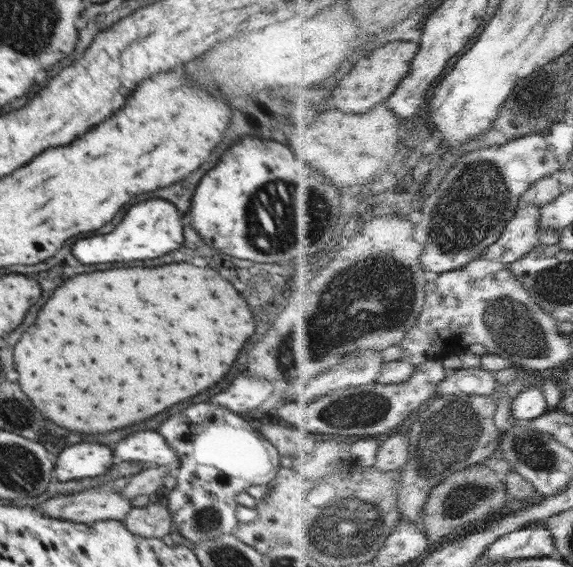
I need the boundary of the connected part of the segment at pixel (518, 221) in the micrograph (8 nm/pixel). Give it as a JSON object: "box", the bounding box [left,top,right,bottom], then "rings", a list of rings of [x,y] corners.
{"box":[484,201,542,268],"rings":[[[521,201],[516,216],[504,231],[502,238],[484,255],[494,261],[504,261],[509,268],[522,260],[542,243],[541,206]]]}

